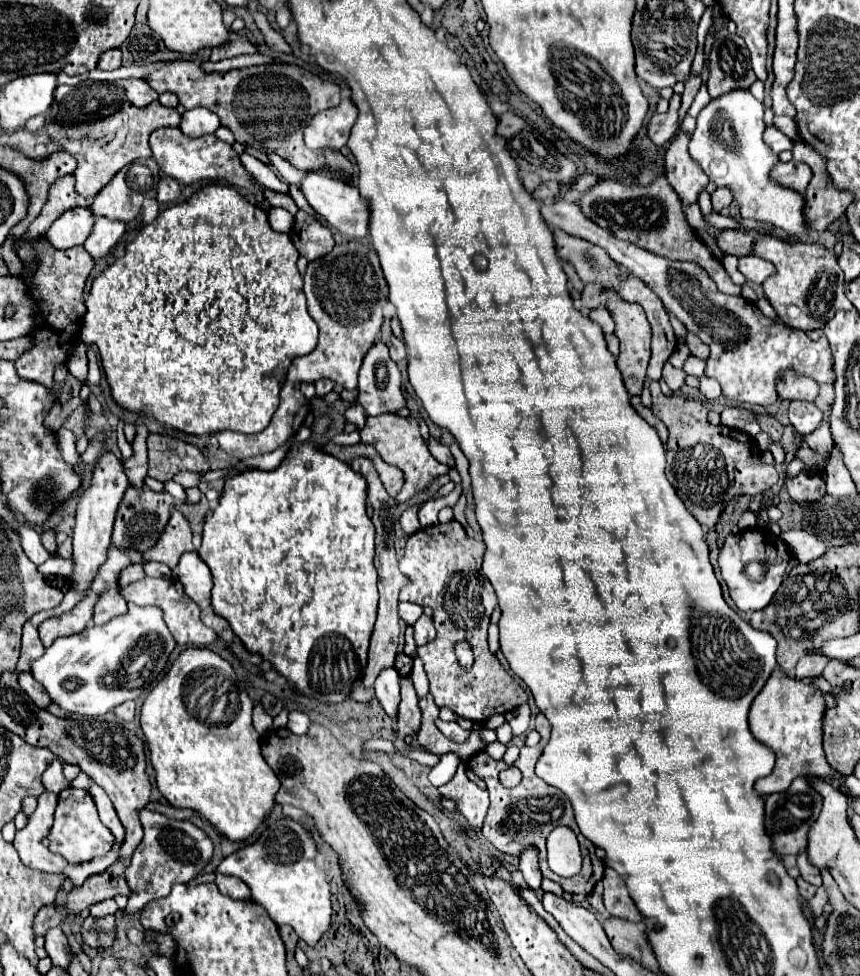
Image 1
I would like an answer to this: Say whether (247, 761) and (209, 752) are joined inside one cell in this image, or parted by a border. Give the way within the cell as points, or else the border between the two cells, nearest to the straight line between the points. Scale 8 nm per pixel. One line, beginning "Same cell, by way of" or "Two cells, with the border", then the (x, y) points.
Same cell, by way of (225, 755)

